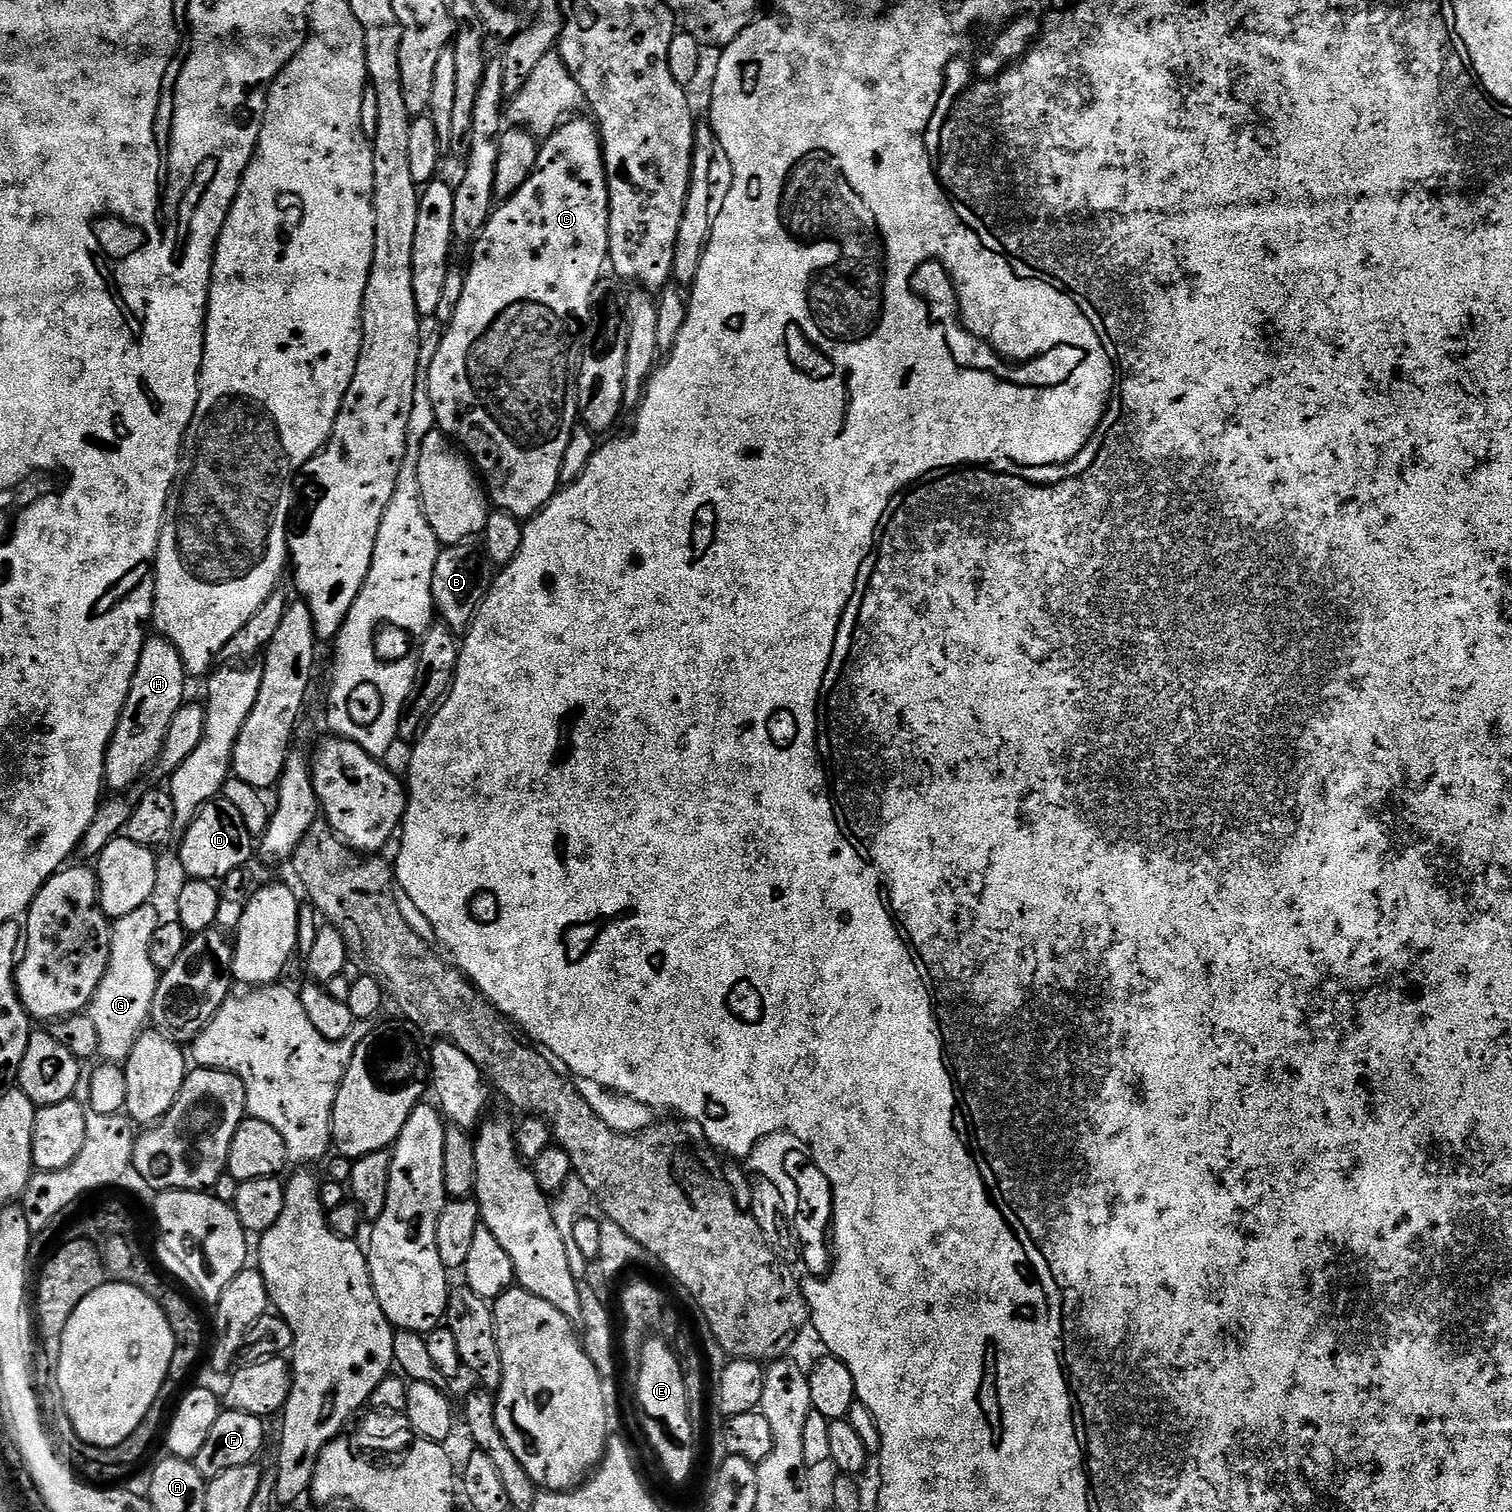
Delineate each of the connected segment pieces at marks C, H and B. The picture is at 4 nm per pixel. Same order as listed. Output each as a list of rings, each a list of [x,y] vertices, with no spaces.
[[[572,118],[567,122],[561,123],[547,139],[540,144],[540,153],[538,154],[538,162],[536,169],[532,172],[532,176],[522,186],[522,190],[518,190],[509,200],[503,201],[492,212],[488,221],[484,224],[479,235],[471,245],[472,261],[466,264],[464,273],[464,289],[462,290],[462,302],[458,302],[458,310],[454,310],[454,318],[443,329],[440,336],[440,345],[434,354],[434,362],[430,362],[430,374],[428,375],[428,385],[430,386],[430,402],[434,406],[434,414],[436,415],[436,428],[443,432],[445,436],[451,438],[467,455],[470,457],[477,473],[481,476],[485,486],[486,494],[489,501],[502,512],[509,513],[511,516],[519,520],[531,519],[536,513],[540,512],[552,500],[560,486],[560,472],[562,466],[562,454],[566,454],[566,442],[570,442],[570,434],[572,429],[578,424],[578,409],[576,406],[576,373],[578,371],[578,357],[582,352],[582,333],[585,323],[590,314],[590,294],[594,294],[594,286],[606,272],[608,259],[608,179],[604,173],[604,149],[600,142],[600,134],[597,125],[591,119],[580,120],[582,118]]]
[[[152,634],[145,639],[144,645],[142,646],[142,654],[138,658],[138,666],[134,670],[134,678],[132,679],[132,685],[130,686],[130,694],[126,698],[126,706],[122,706],[122,714],[118,718],[118,726],[114,730],[114,734],[110,738],[110,742],[108,743],[108,749],[106,750],[106,754],[104,755],[104,783],[107,785],[109,789],[113,788],[113,793],[116,794],[124,794],[127,788],[132,788],[136,783],[140,780],[140,775],[143,774],[144,771],[147,770],[148,767],[155,765],[160,758],[160,751],[162,750],[162,746],[164,745],[164,740],[168,737],[168,728],[172,725],[172,719],[174,718],[174,714],[178,714],[178,710],[186,703],[186,696],[184,696],[184,680],[186,681],[186,673],[184,670],[184,663],[182,662],[182,658],[178,654],[176,650],[174,650],[174,646],[170,643],[170,641],[164,639],[163,636],[159,634]]]
[[[475,543],[449,544],[441,547],[438,562],[434,566],[434,582],[432,583],[432,602],[439,623],[445,624],[457,634],[468,631],[472,620],[480,608],[480,603],[488,595],[490,575],[489,561]]]

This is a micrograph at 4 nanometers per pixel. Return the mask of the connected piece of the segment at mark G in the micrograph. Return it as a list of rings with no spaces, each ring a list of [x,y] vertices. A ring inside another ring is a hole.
[[[155,903],[138,906],[138,910],[118,918],[112,924],[110,938],[110,962],[94,998],[89,1002],[86,1015],[98,1029],[98,1056],[101,1061],[123,1065],[134,1042],[141,1032],[149,1027],[152,1019],[154,990],[158,990],[161,973],[157,972],[154,962],[150,962],[150,938],[162,922],[156,913]]]

